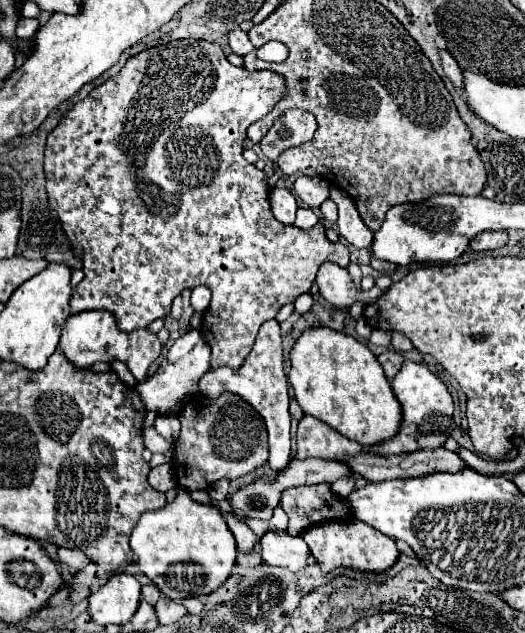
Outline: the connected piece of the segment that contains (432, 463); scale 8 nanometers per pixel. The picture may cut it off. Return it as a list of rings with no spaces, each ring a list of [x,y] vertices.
[[[447,448],[419,450],[415,454],[403,454],[399,458],[379,458],[373,454],[359,454],[347,460],[351,470],[367,478],[369,482],[385,482],[395,478],[421,478],[437,472],[463,472],[467,464],[457,452]]]

